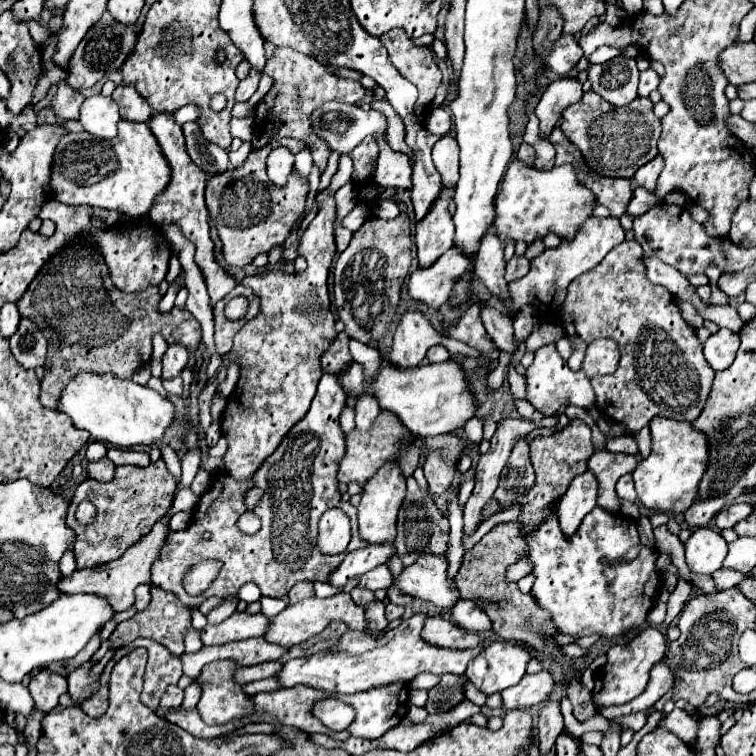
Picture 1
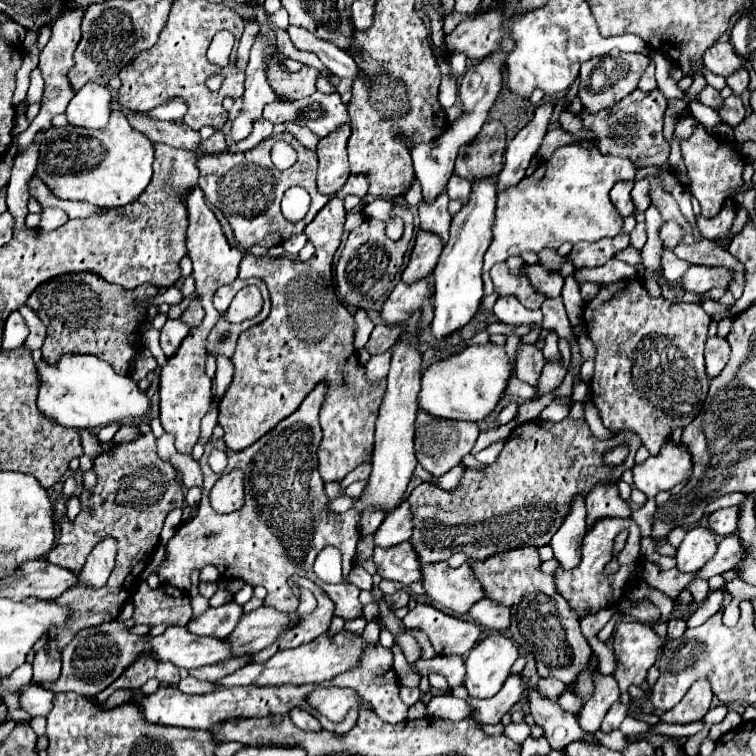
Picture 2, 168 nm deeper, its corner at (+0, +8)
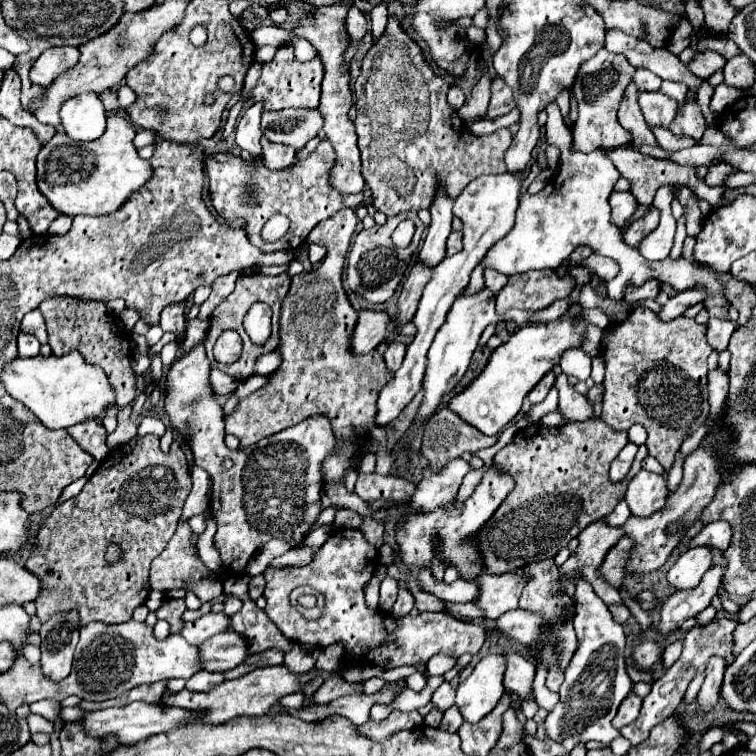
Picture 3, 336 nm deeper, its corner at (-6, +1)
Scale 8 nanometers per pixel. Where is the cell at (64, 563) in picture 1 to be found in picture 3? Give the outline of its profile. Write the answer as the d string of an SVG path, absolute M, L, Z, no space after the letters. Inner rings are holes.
M113 404L102 419L102 424L107 432L111 434L117 428L117 404Z

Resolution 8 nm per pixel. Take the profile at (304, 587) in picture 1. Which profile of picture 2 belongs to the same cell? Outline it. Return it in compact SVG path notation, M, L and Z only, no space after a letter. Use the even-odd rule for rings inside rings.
M293 577L291 587L293 589L309 589L317 599L317 609L313 611L313 615L307 615L295 629L289 629L289 633L285 637L279 637L279 641L273 647L267 647L261 653L255 653L253 655L255 663L263 663L265 659L271 659L277 651L309 643L329 629L335 609L333 609L333 603L329 601L329 597L325 595L325 591L319 589L311 579L303 579L303 577Z

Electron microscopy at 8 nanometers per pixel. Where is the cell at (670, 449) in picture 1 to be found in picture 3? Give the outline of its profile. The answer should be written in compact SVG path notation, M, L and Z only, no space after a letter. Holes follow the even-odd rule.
M641 470L637 476L633 476L625 492L625 500L631 508L631 514L639 518L647 518L659 508L663 508L667 496L667 478L647 470Z

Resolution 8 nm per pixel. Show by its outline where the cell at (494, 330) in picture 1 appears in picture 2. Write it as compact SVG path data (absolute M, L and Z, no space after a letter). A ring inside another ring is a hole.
M519 343L517 345L517 377L529 385L535 385L539 379L539 373L545 365L545 357L543 353L535 347L535 345L527 345L527 343Z

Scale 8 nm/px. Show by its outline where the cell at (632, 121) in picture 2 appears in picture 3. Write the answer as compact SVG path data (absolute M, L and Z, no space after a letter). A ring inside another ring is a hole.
M661 90L639 92L639 106L649 126L667 128L677 114L677 100L665 96Z

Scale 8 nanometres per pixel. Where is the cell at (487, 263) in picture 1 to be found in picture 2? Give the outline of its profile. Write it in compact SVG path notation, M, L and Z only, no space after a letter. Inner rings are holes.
M499 297L495 307L493 307L493 313L495 317L505 323L505 325L541 325L543 321L543 315L541 311L535 313L535 311L529 311L525 309L517 297Z

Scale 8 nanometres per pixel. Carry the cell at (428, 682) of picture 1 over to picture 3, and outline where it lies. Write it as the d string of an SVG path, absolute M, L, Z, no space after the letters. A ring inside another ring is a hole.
M443 682L443 684L433 692L431 702L433 702L433 706L435 706L439 712L449 710L449 708L455 704L455 688L453 688L449 682Z

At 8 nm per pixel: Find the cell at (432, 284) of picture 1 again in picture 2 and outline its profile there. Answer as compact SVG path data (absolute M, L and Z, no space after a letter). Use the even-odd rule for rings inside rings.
M423 277L423 281L415 281L413 285L397 283L389 299L381 309L381 317L389 323L403 323L411 317L411 313L419 313L421 305L425 305L425 297L429 297L429 281L431 277Z

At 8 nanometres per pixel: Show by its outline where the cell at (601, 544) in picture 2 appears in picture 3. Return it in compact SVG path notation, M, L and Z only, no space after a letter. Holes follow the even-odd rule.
M623 536L623 538L617 542L617 546L613 546L613 548L609 550L609 554L607 554L607 558L605 558L603 566L601 566L603 578L605 578L611 586L615 586L615 588L621 586L621 580L623 580L623 576L625 576L627 554L631 552L631 548L633 548L633 542L631 542L627 536Z

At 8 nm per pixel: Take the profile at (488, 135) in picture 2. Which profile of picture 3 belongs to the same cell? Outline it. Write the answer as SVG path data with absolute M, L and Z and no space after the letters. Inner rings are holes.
M391 18L383 36L363 58L361 74L355 80L355 104L357 118L355 130L359 136L359 150L363 160L363 178L373 192L373 206L387 214L395 216L407 210L429 208L435 200L435 192L443 188L447 196L457 198L459 192L481 174L503 174L505 162L503 154L511 146L511 132L501 128L493 134L477 138L465 130L465 122L459 114L447 104L449 86L443 76L437 76L431 66L425 62L421 48L403 32L397 18Z

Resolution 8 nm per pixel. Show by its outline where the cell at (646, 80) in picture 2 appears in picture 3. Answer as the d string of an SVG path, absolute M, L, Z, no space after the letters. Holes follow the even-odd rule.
M637 68L635 76L633 76L633 82L639 86L639 90L659 90L661 86L661 78L655 76L653 72L645 70L645 68Z

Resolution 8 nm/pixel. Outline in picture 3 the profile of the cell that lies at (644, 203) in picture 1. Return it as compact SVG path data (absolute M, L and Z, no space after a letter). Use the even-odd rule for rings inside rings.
M611 192L609 206L611 206L611 222L623 228L625 220L637 210L637 200L631 192Z

